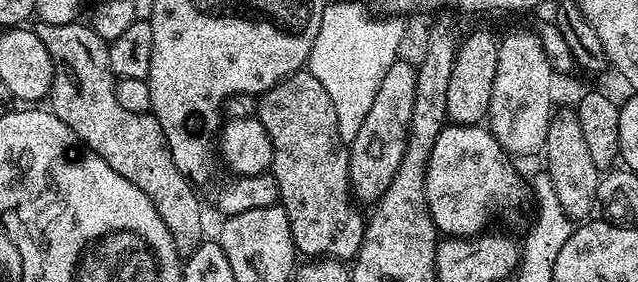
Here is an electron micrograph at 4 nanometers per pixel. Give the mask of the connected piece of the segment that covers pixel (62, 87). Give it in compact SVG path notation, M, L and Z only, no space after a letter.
M38 21L33 31L48 47L48 55L54 68L48 108L77 135L86 148L91 149L116 175L124 175L128 183L140 187L164 221L164 227L172 235L179 258L185 259L200 247L202 234L202 205L198 202L195 186L172 163L172 151L168 151L164 131L154 114L127 111L116 103L115 76L108 63L108 42L101 38L89 24L69 21L48 23Z

